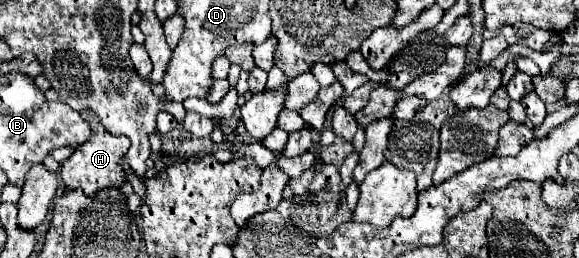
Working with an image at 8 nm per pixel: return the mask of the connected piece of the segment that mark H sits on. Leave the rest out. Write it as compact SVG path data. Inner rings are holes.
M83 110L83 118L91 124L91 138L81 144L63 164L61 164L61 180L67 190L83 190L87 196L105 190L105 188L121 188L127 182L127 174L123 172L123 154L129 150L127 136L109 134L99 122L95 112Z

